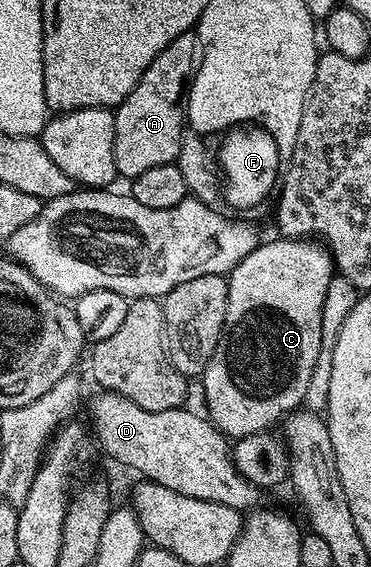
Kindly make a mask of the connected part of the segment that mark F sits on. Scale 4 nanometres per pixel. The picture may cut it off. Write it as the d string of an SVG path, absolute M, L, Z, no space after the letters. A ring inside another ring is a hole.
M239 126L224 137L218 166L222 175L222 196L234 208L248 210L262 203L277 187L282 157L275 140L257 126Z

